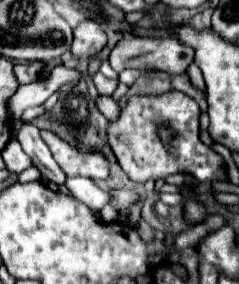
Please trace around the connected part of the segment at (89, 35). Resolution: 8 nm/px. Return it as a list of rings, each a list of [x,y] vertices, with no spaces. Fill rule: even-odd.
[[[82,21],[76,29],[74,29],[74,43],[72,43],[72,55],[78,59],[90,59],[94,55],[98,55],[108,43],[108,37],[104,33],[104,29],[96,23],[96,21]]]

